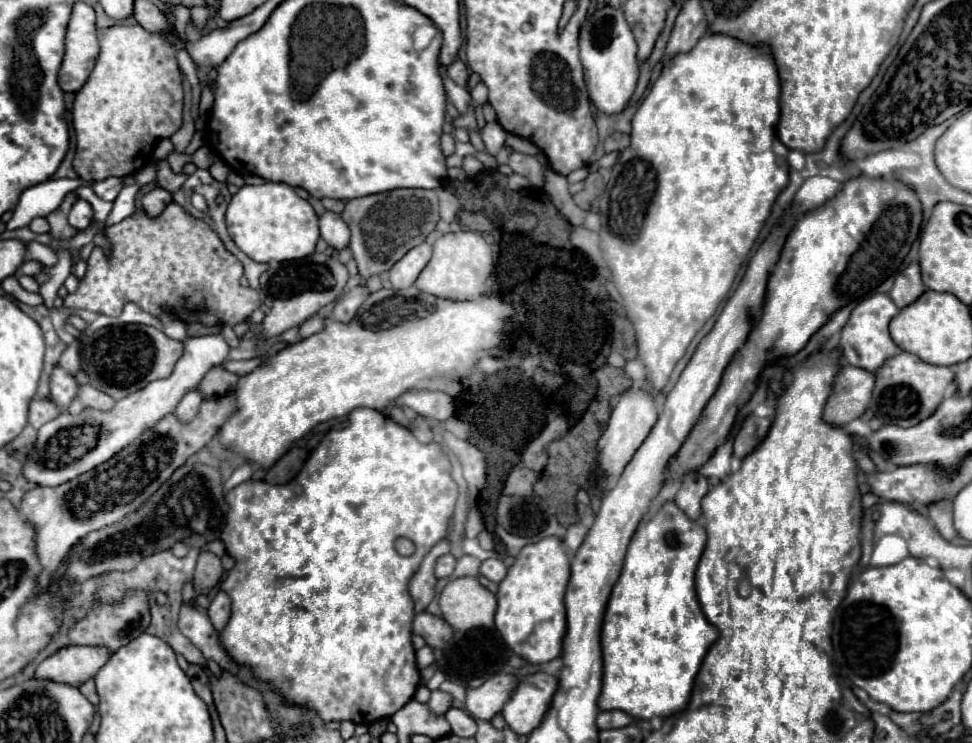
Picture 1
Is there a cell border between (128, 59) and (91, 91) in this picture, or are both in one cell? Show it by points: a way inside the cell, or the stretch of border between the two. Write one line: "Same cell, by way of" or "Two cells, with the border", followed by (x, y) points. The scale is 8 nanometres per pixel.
Same cell, by way of (115, 82)

